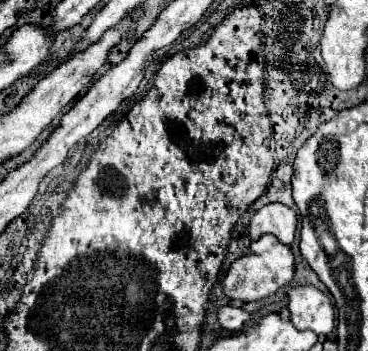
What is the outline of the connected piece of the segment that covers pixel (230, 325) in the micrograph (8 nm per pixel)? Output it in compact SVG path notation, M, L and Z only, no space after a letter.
M220 306L218 308L218 322L222 328L230 332L240 332L244 326L250 324L250 314L244 312L242 308L232 308L232 306Z

